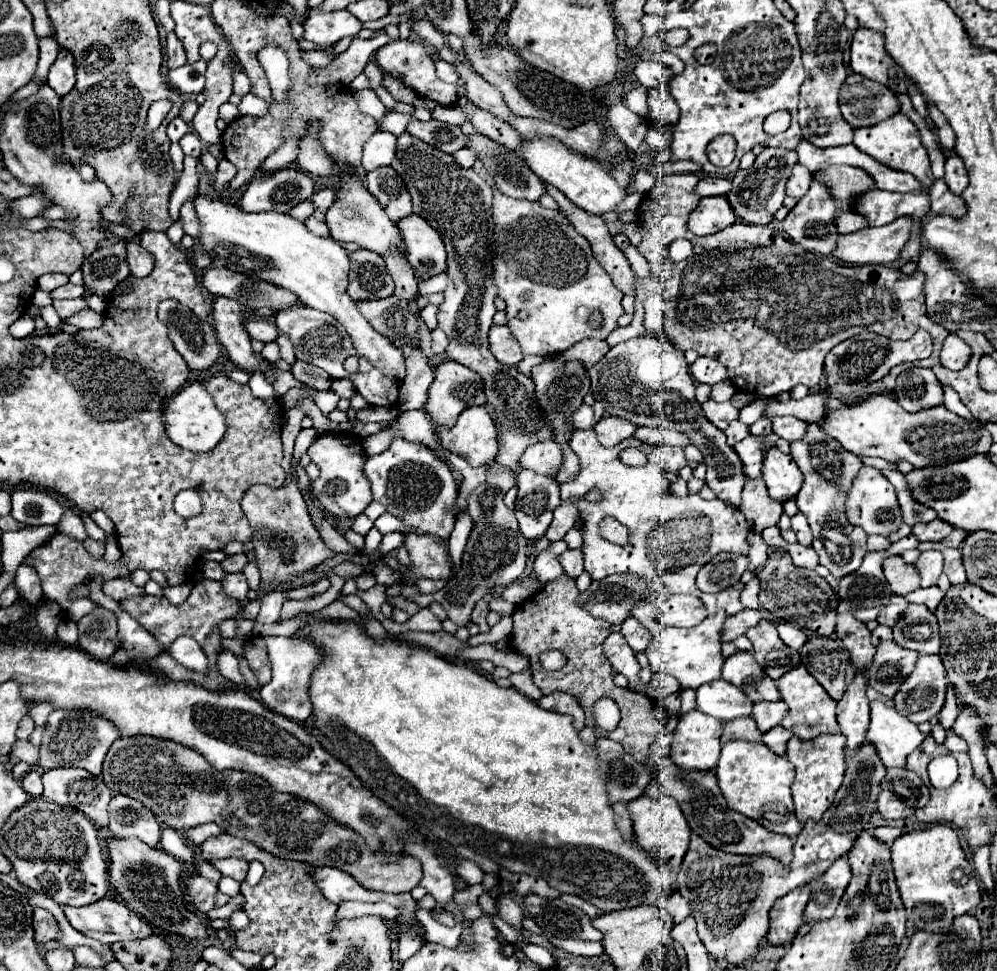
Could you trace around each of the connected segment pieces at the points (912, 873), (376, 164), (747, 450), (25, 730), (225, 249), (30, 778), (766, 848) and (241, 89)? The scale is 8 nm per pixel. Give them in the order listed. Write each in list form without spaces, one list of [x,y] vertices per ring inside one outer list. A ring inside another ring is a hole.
[[[950,826],[912,830],[896,838],[890,846],[896,886],[906,910],[908,922],[916,930],[944,930],[960,914],[972,912],[980,904],[980,886],[966,860],[958,834]]]
[[[378,130],[364,146],[364,156],[362,156],[362,168],[366,172],[390,166],[394,156],[396,156],[396,142],[398,138],[390,132]]]
[[[768,434],[768,436],[748,436],[734,446],[740,460],[744,462],[744,474],[748,478],[762,478],[762,458],[766,456],[766,450],[770,446],[776,446],[776,442],[778,436]]]
[[[26,714],[26,716],[20,720],[20,726],[18,726],[16,736],[18,736],[18,740],[26,740],[32,732],[34,732],[34,720],[32,720],[30,714]]]
[[[198,196],[194,206],[202,224],[200,242],[204,252],[210,254],[214,266],[224,266],[246,276],[254,274],[258,280],[294,292],[302,304],[334,316],[350,334],[358,356],[370,360],[388,378],[402,380],[406,376],[402,350],[394,348],[388,338],[378,334],[346,294],[350,256],[340,242],[314,236],[302,222],[280,212],[246,214],[238,206],[206,196]]]
[[[30,770],[20,782],[22,782],[22,788],[24,788],[30,796],[34,796],[34,798],[42,796],[42,780],[40,780],[40,774],[38,774],[38,772]]]
[[[664,758],[660,764],[654,764],[654,778],[652,778],[652,782],[650,782],[650,786],[646,788],[644,794],[648,794],[648,796],[672,796],[680,804],[692,832],[696,832],[700,838],[704,838],[708,844],[712,844],[718,850],[734,852],[734,854],[750,854],[750,856],[768,854],[772,858],[778,858],[782,864],[788,864],[792,860],[792,840],[788,836],[774,834],[774,832],[766,830],[764,826],[760,826],[758,822],[754,822],[752,818],[746,818],[744,814],[738,814],[738,812],[734,812],[734,810],[730,810],[726,806],[726,800],[724,800],[724,796],[722,796],[722,792],[718,788],[718,778],[716,778],[716,774],[712,770],[706,770],[706,772],[690,770],[688,772],[688,770],[682,770],[680,766],[676,766],[672,762],[672,758]]]
[[[231,61],[226,62],[226,64],[234,69],[234,94],[246,96],[250,92],[250,80],[248,80],[248,76],[236,68]]]

